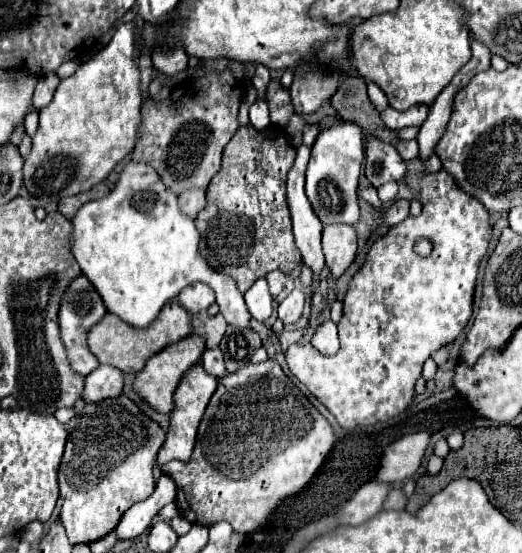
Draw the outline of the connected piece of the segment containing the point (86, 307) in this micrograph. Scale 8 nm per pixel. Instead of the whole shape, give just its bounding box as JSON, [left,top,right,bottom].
[59,276,107,376]

